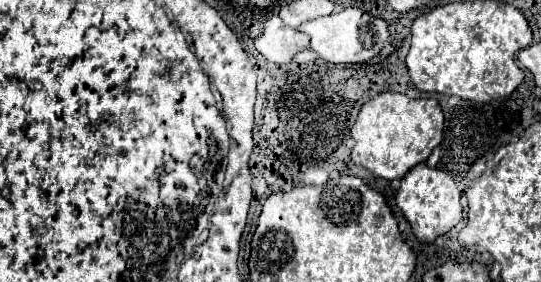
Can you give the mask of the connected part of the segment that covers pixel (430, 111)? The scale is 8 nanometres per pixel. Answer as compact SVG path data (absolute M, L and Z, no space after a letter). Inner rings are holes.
M389 94L389 96L375 96L373 100L365 102L357 122L351 128L355 138L353 148L353 164L367 168L375 176L385 180L403 178L415 164L421 164L429 158L435 146L443 140L445 118L435 98L419 98L411 100L405 94Z

